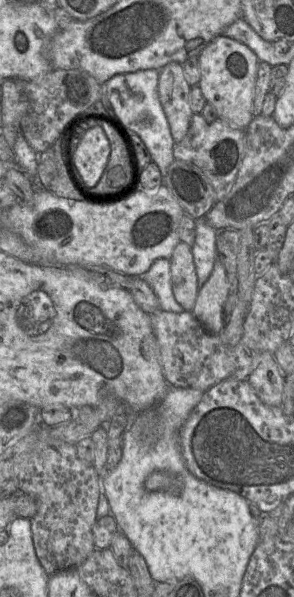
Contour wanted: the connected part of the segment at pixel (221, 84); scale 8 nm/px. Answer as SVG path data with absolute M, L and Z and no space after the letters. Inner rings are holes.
M219 35L201 50L198 62L198 86L206 102L215 108L218 118L237 129L246 130L254 118L252 105L259 63L256 54L243 43Z

